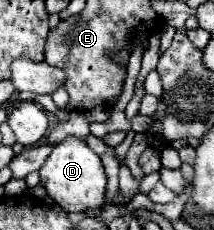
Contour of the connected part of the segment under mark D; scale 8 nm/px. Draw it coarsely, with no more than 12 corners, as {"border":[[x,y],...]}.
{"border":[[67,136],[39,170],[65,212],[105,204],[101,158]]}

